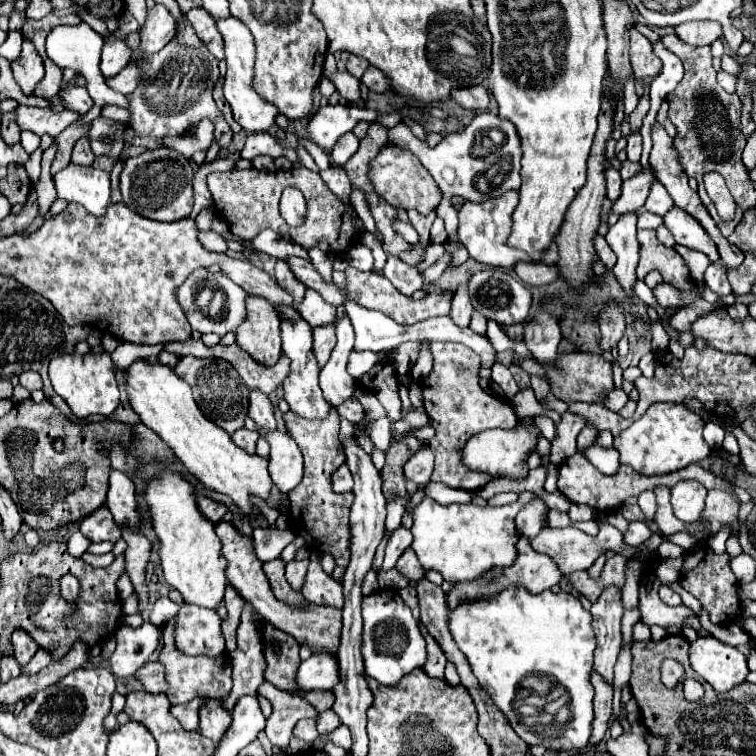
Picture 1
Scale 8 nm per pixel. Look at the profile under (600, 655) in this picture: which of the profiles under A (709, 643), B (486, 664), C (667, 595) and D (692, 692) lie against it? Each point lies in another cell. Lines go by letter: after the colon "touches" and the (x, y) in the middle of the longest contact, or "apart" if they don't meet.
A: apart
B: touches (594, 638)
C: apart
D: apart

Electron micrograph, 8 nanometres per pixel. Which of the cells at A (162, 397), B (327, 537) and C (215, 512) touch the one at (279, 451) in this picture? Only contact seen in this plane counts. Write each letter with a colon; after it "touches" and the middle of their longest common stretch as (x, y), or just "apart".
A: touches (269, 474)
B: touches (302, 461)
C: apart

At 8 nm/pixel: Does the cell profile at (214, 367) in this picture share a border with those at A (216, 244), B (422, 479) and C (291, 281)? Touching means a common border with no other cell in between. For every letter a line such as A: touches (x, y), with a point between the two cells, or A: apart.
A: apart
B: apart
C: apart

